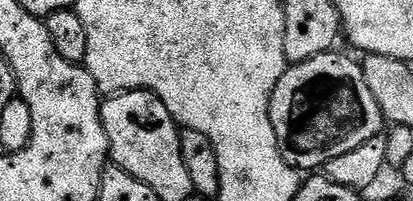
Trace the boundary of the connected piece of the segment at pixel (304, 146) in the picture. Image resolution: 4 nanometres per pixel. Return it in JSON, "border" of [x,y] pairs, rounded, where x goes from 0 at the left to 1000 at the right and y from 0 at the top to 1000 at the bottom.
{"border":[[[823,249],[770,269],[770,289],[705,323],[688,353],[654,488],[654,607],[663,627],[683,786],[719,846],[782,841],[799,786],[818,786],[818,766],[847,766],[847,746],[867,746],[867,726],[877,726],[896,687],[923,672],[935,617],[930,572],[915,547],[915,507],[906,507],[906,473],[886,428],[874,323],[862,299],[857,308],[847,284],[831,279]]]}

